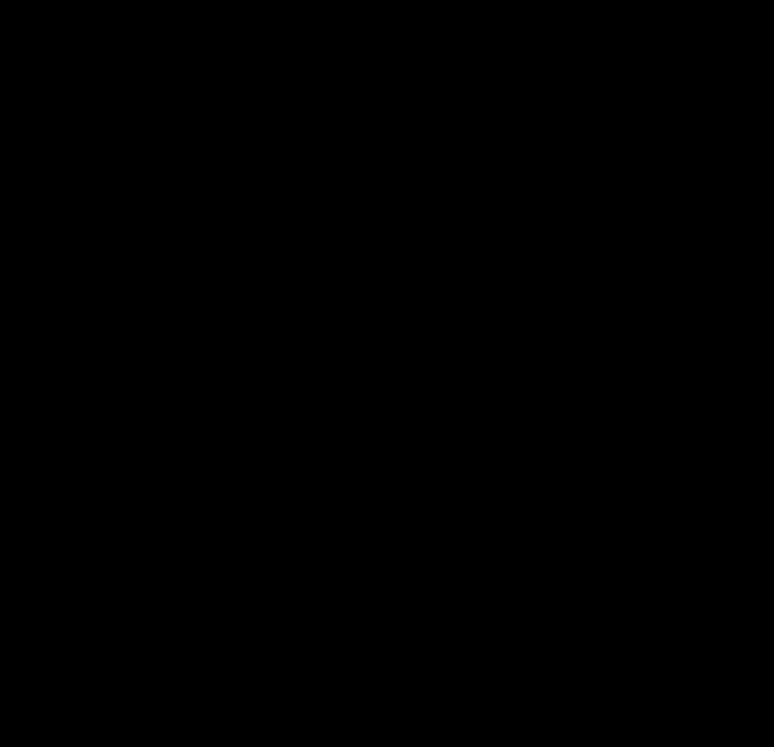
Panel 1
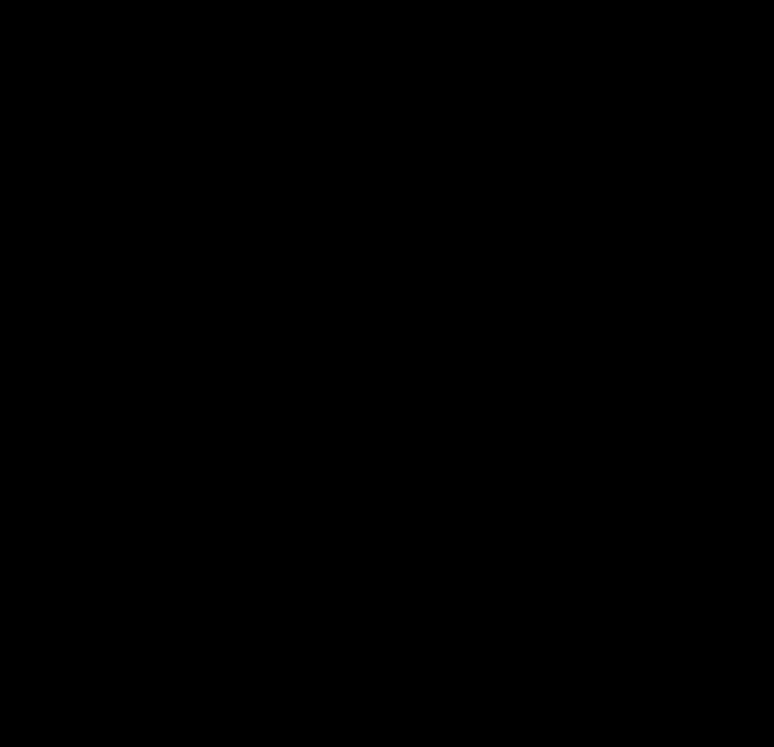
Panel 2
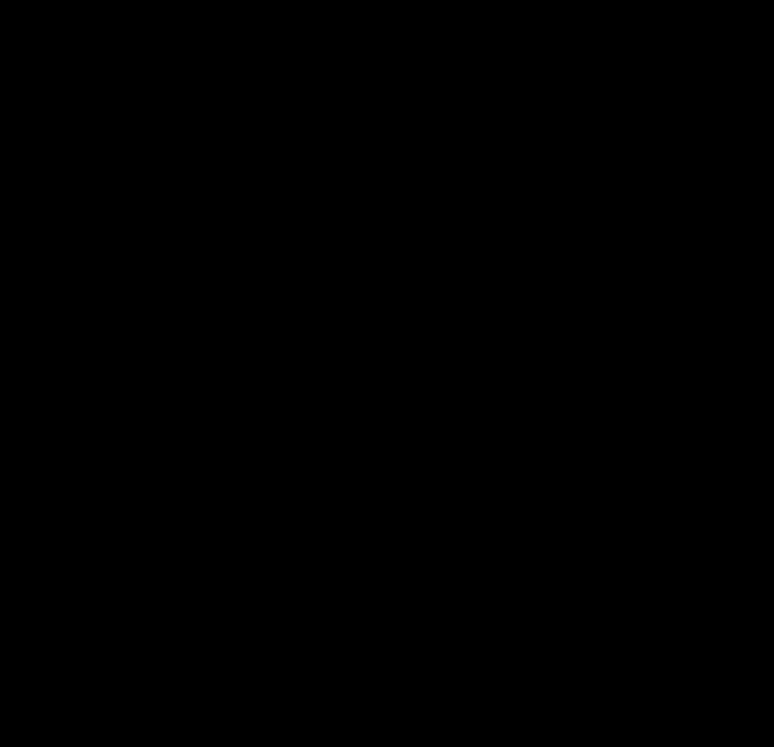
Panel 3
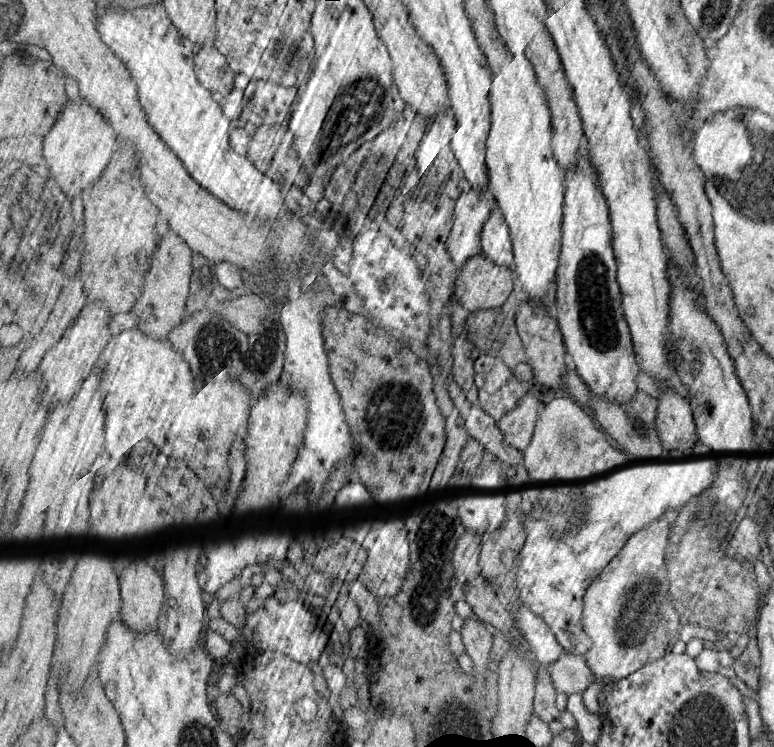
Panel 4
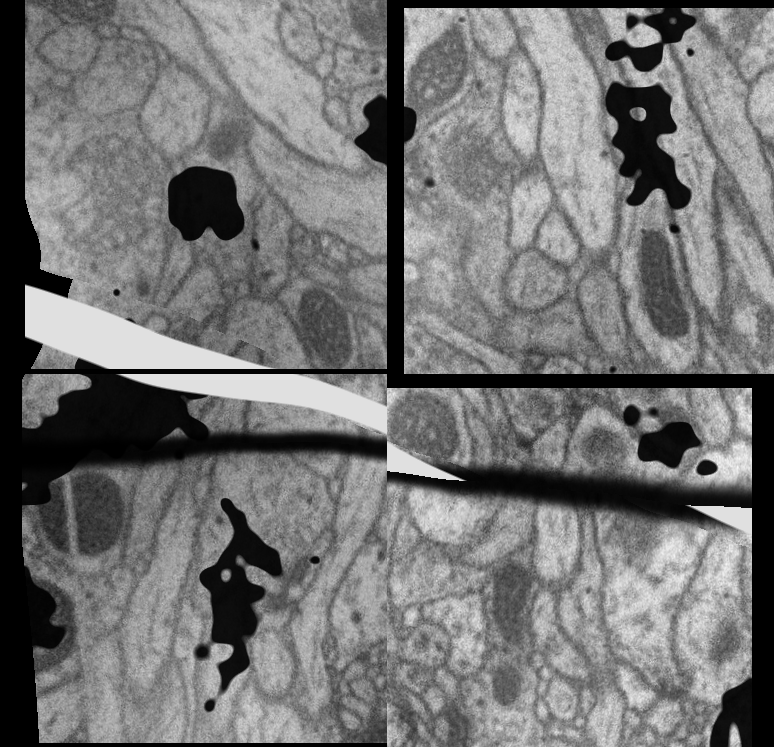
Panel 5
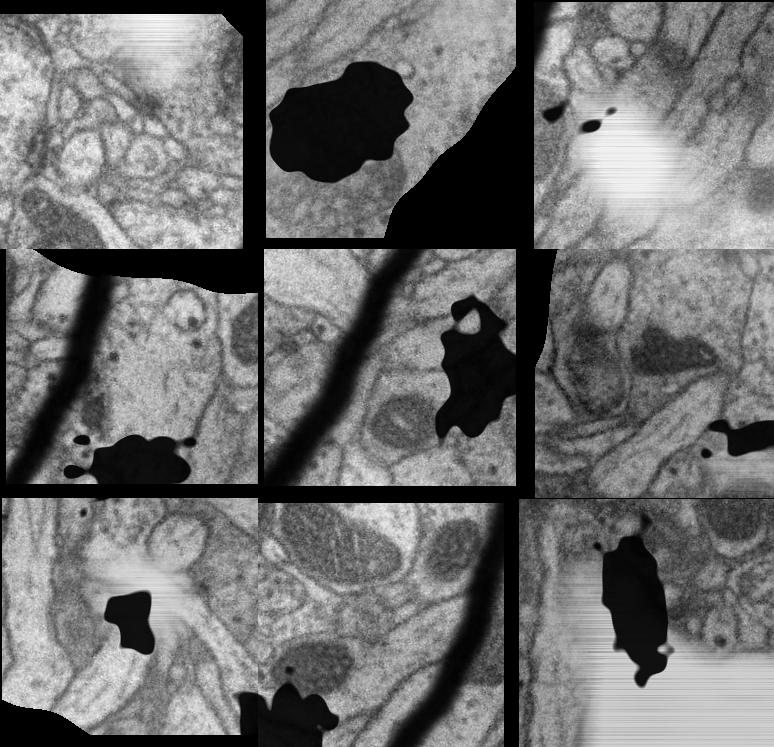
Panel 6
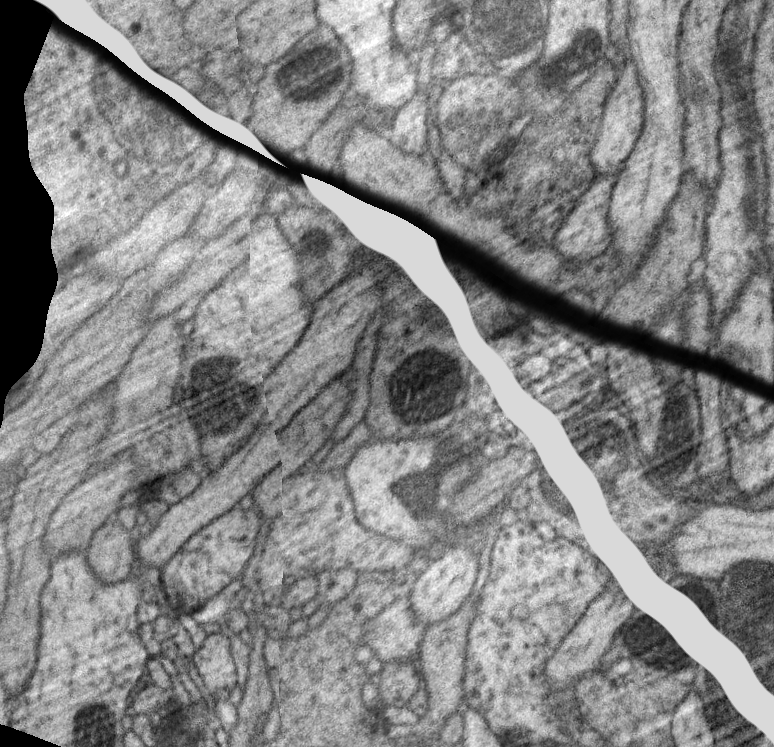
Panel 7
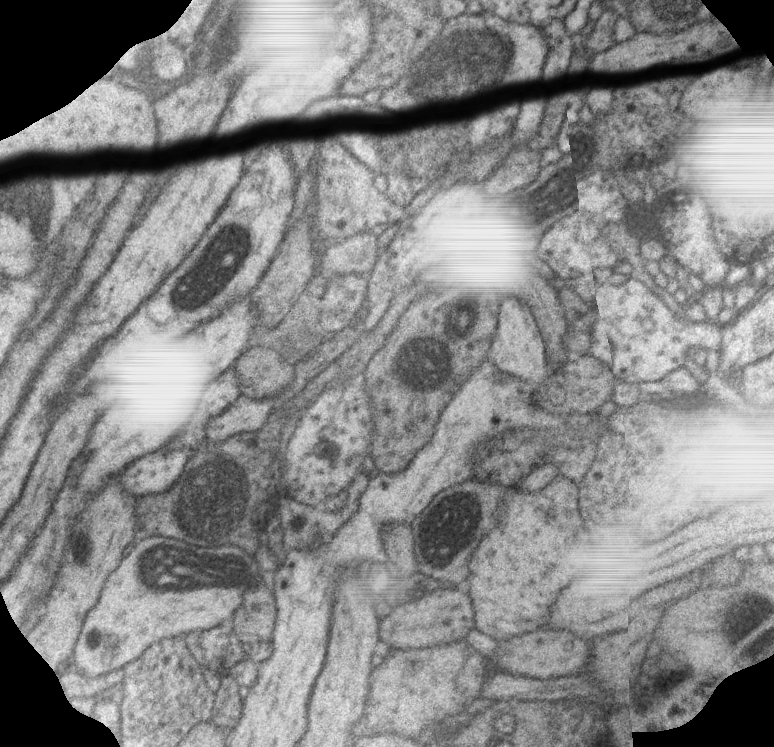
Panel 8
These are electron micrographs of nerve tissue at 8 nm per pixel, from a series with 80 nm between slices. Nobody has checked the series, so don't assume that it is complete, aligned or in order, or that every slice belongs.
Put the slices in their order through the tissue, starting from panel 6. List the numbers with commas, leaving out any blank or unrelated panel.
6, 7, 5, 4, 8

